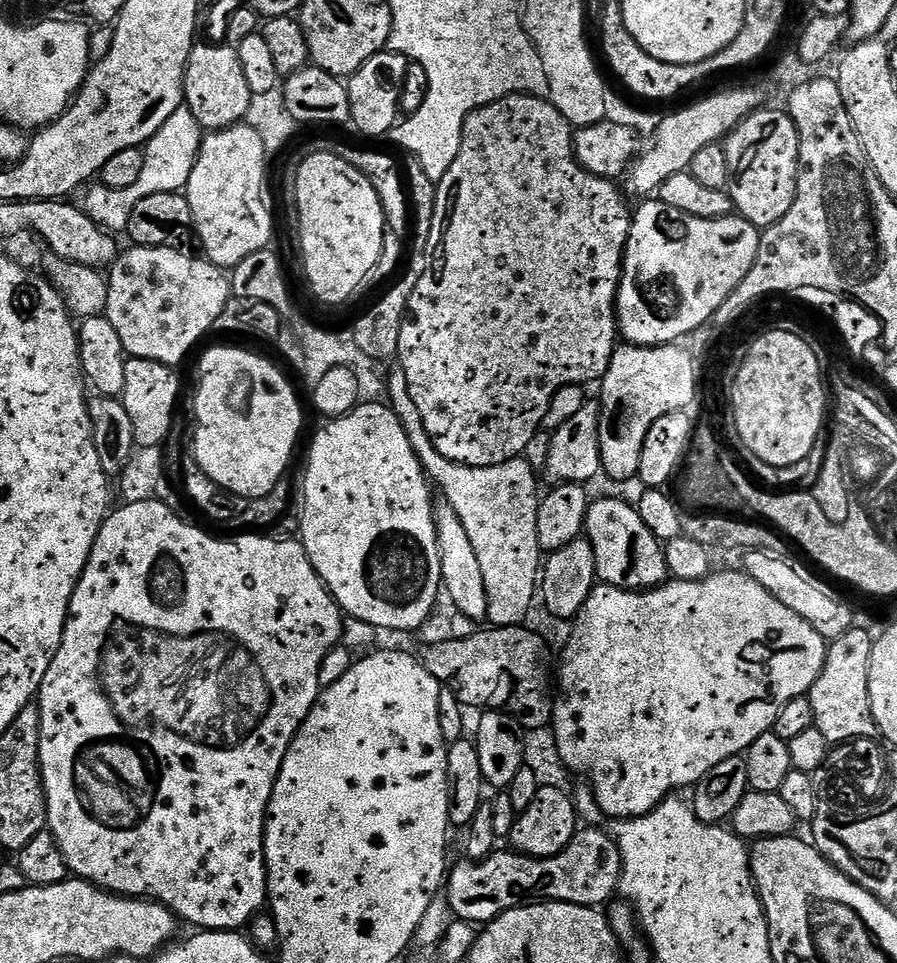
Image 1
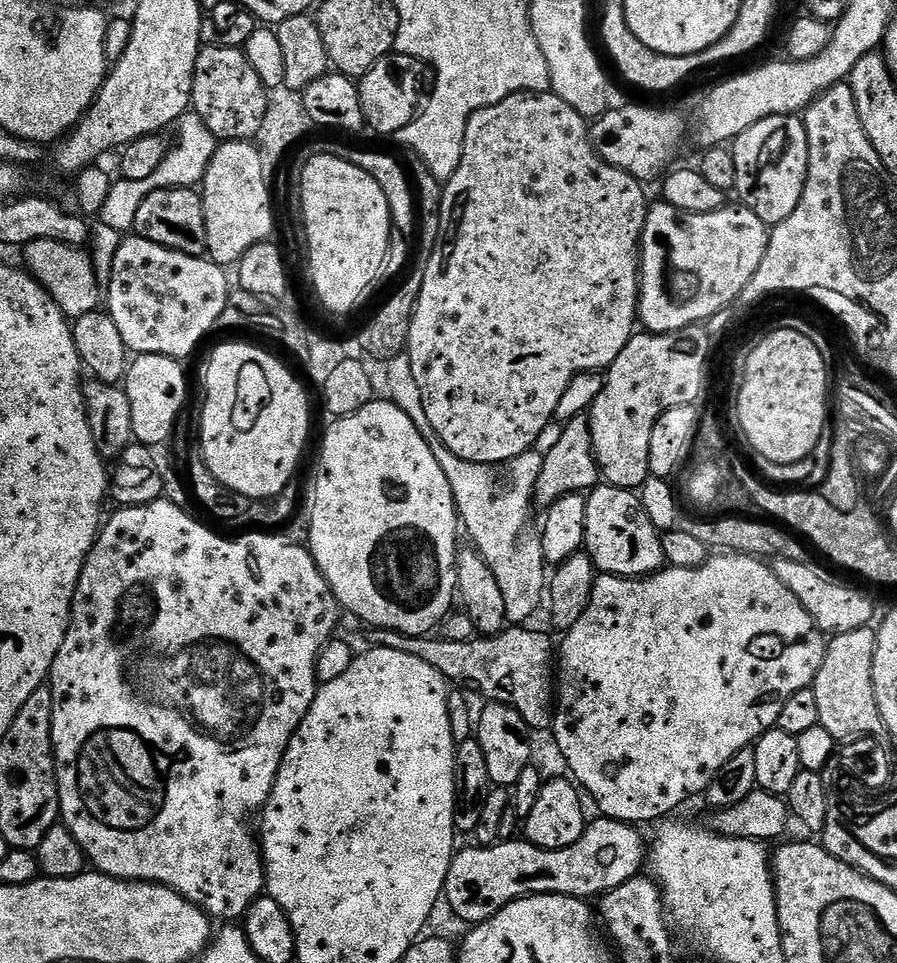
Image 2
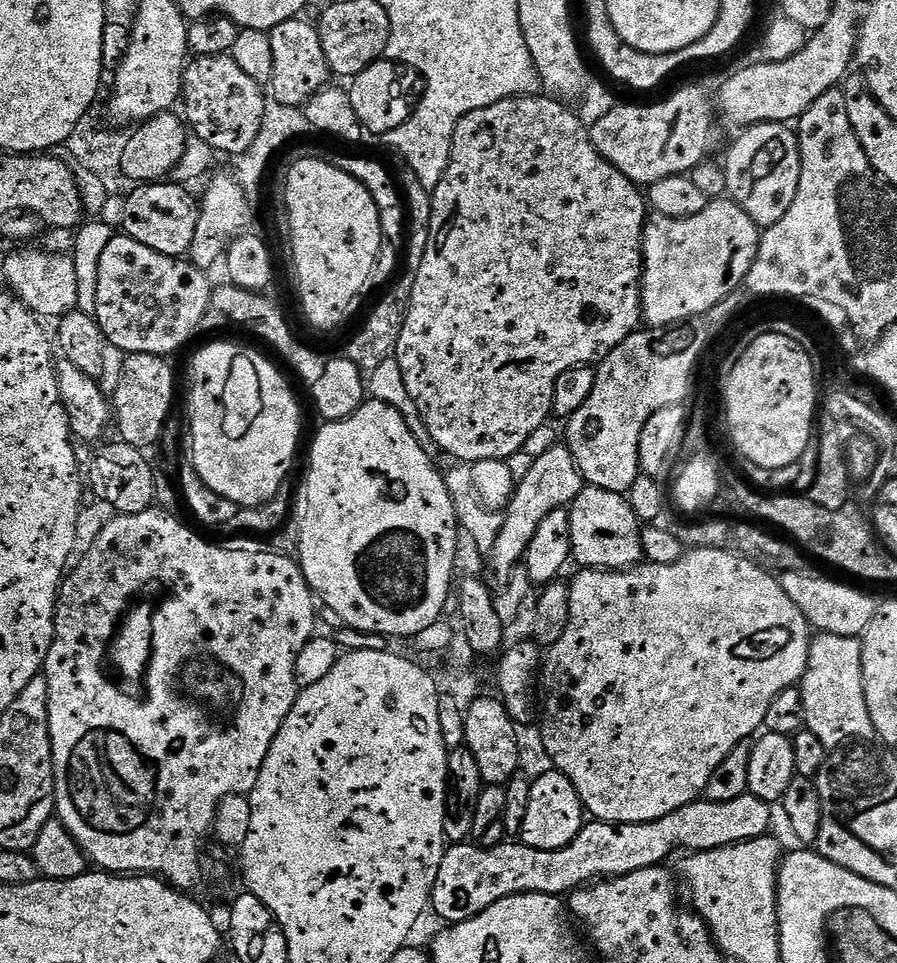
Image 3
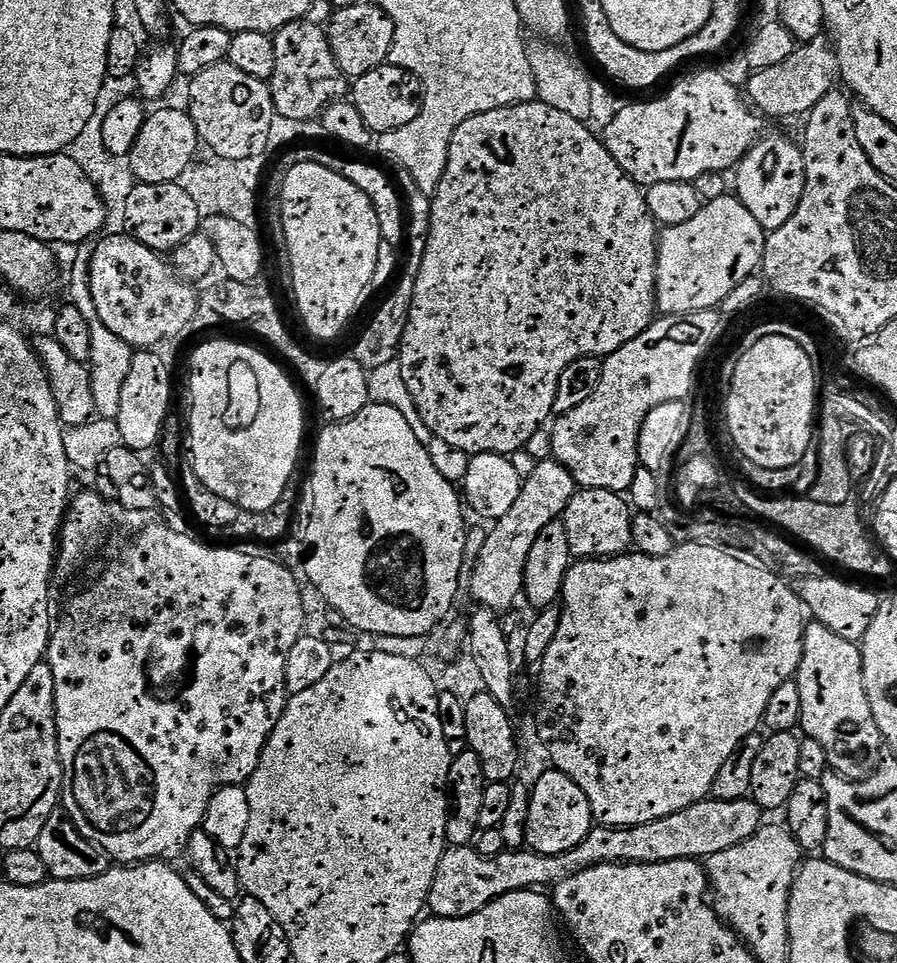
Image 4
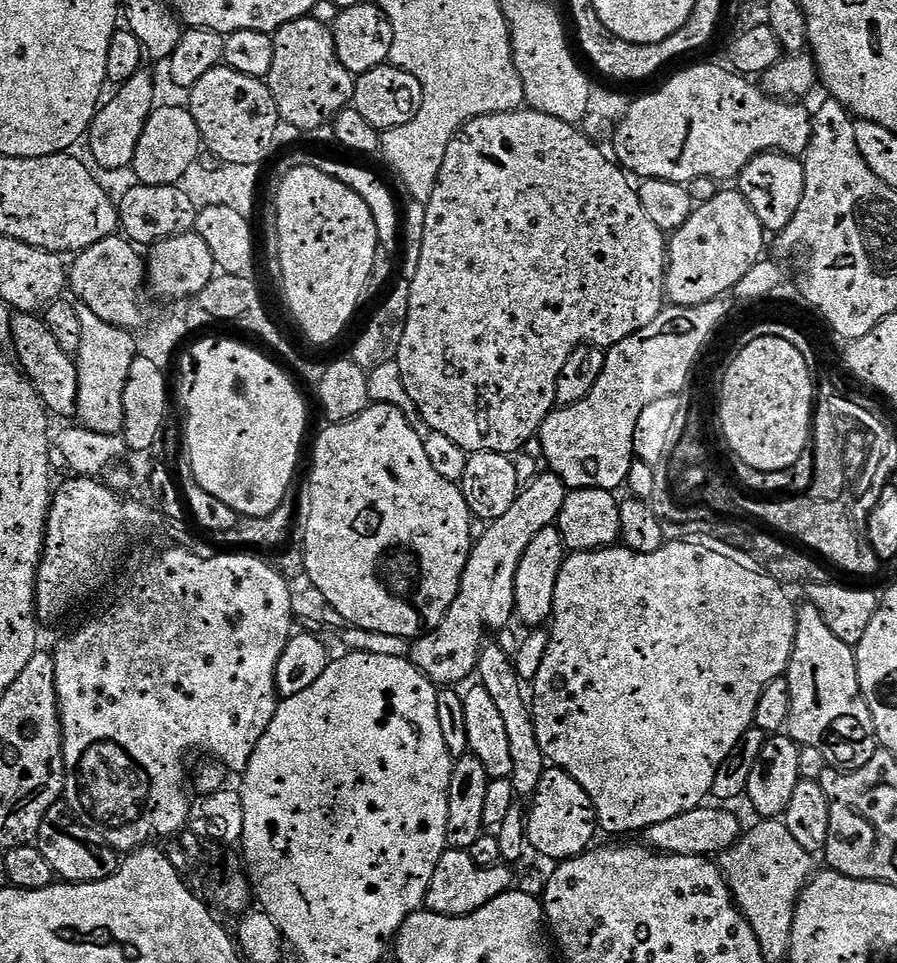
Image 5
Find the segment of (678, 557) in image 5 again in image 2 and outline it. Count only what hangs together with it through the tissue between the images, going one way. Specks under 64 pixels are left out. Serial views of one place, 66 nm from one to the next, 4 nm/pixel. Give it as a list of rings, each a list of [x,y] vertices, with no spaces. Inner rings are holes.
[[[716,554],[696,568],[665,566],[659,572],[639,578],[597,575],[593,579],[592,593],[583,614],[563,636],[564,645],[558,648],[560,672],[558,668],[554,680],[554,711],[551,713],[550,734],[556,739],[556,748],[561,758],[572,771],[571,779],[585,793],[588,791],[592,795],[593,802],[600,807],[599,815],[610,820],[622,820],[633,826],[651,825],[671,817],[675,813],[672,811],[679,804],[686,803],[691,796],[704,794],[718,770],[722,770],[722,766],[726,766],[726,762],[730,762],[738,750],[753,747],[762,733],[776,727],[778,714],[782,714],[782,706],[790,694],[811,688],[826,651],[825,637],[808,611],[800,605],[798,598],[794,598],[794,594],[782,586],[767,563],[747,554]]]

